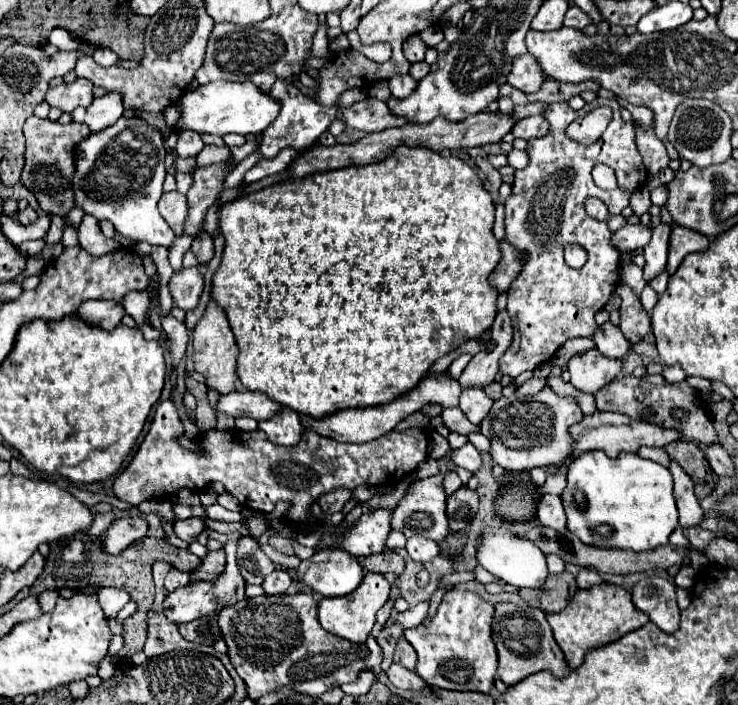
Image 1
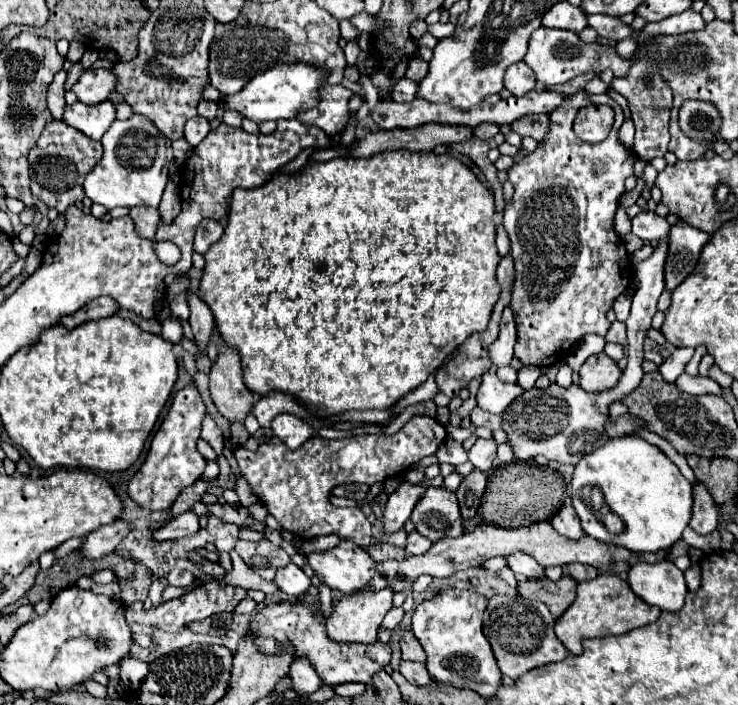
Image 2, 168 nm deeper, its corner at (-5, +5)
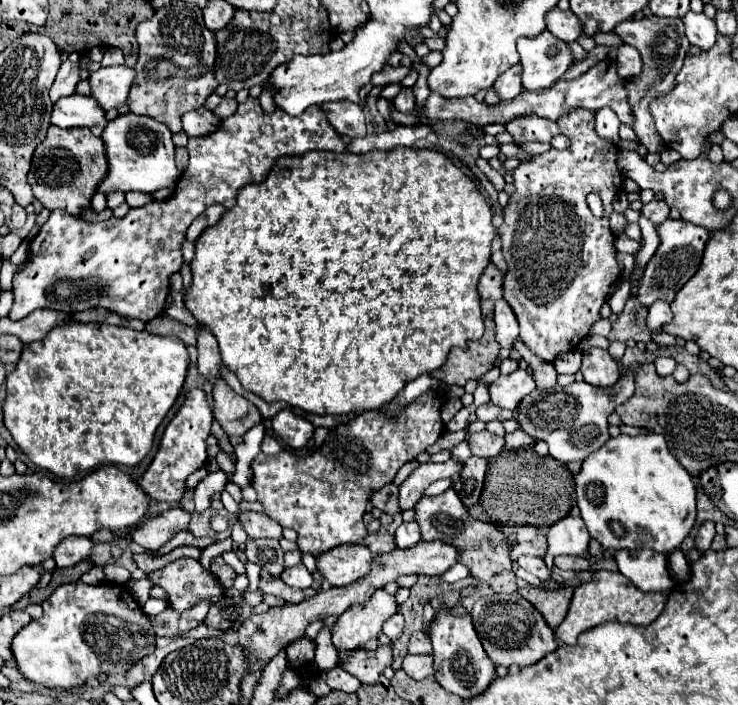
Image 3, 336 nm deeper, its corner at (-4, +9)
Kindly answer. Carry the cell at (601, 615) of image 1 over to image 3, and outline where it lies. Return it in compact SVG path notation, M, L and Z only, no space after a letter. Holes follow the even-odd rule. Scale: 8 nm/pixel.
M596 571L592 573L592 581L576 587L568 615L556 629L556 637L566 645L576 645L576 637L582 631L588 631L600 623L618 621L630 625L648 625L662 613L666 599L668 597L662 593L644 593L636 589L620 571Z

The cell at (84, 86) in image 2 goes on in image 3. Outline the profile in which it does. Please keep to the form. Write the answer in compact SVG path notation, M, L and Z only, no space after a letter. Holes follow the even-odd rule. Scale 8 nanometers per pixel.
M114 65L114 67L100 67L98 71L90 73L90 93L98 101L102 109L116 109L122 103L126 103L130 85L134 81L134 69L126 65Z

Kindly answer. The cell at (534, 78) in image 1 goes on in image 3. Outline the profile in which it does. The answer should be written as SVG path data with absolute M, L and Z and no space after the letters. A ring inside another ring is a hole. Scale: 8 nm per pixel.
M520 63L512 65L508 71L504 71L496 79L494 89L496 89L496 93L498 93L500 99L512 99L512 97L516 97L524 89L522 81L520 81Z

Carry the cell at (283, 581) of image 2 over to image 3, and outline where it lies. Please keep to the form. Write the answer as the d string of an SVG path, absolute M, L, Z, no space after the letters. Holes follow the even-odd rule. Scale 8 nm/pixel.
M302 563L284 569L284 573L280 577L282 577L282 581L286 581L294 589L308 589L312 585L312 575Z

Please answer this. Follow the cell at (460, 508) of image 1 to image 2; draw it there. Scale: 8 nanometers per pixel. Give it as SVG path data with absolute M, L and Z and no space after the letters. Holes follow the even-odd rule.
M473 469L459 485L459 489L455 491L457 499L459 499L459 507L461 507L461 515L463 519L469 519L477 513L479 505L481 505L481 497L485 493L485 485L487 485L487 473Z

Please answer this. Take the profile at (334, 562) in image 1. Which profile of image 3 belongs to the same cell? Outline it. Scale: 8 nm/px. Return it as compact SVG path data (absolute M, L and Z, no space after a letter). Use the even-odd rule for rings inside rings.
M362 543L338 545L336 549L328 549L328 553L320 553L320 557L316 557L316 565L330 585L342 587L368 575L372 553Z

